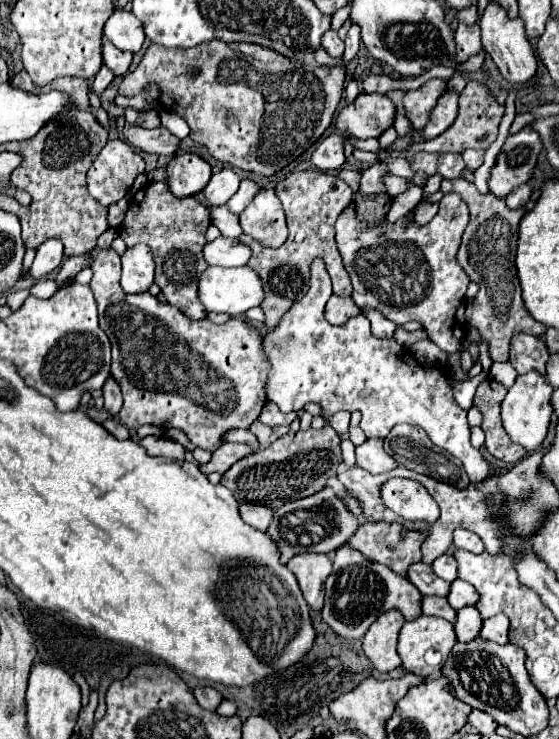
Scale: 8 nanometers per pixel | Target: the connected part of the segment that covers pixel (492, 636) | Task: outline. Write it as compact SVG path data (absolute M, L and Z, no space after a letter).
M497 614L491 616L489 620L483 620L483 628L479 636L497 644L507 644L509 642L507 632L509 632L509 620L505 618L505 614Z

